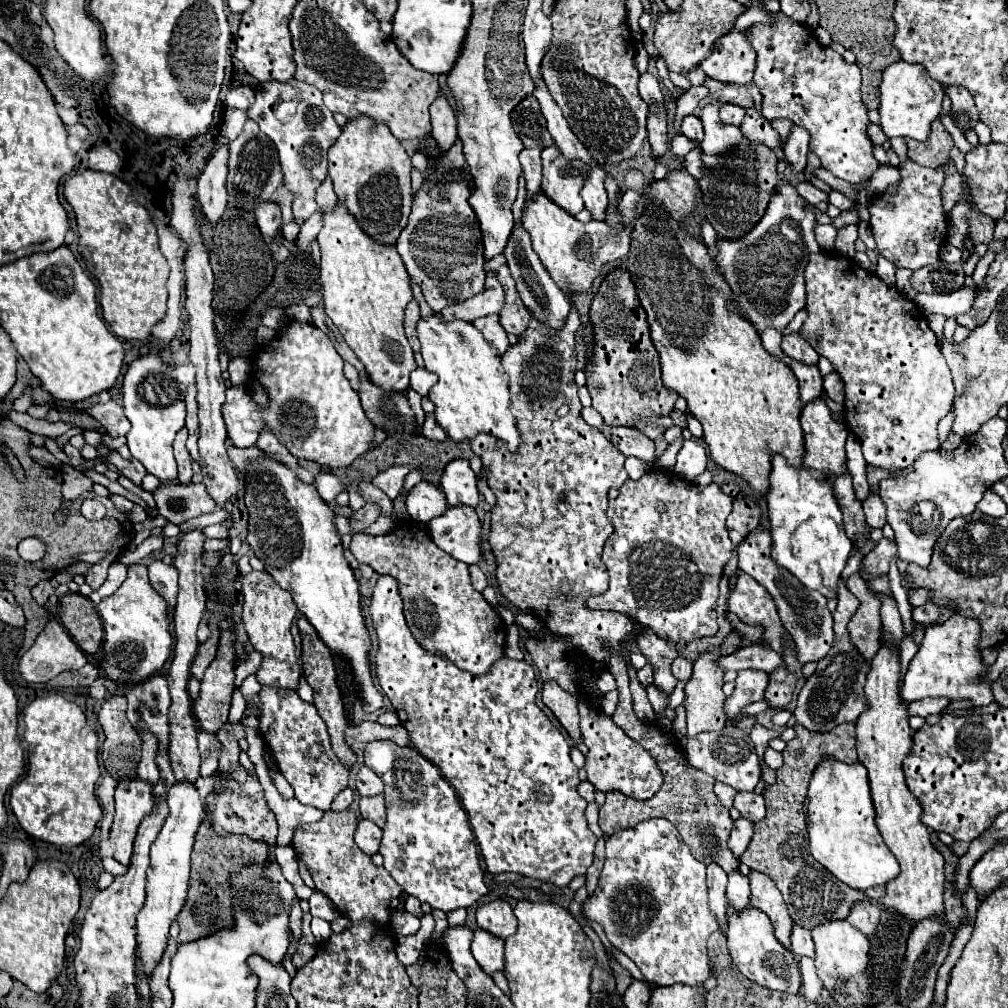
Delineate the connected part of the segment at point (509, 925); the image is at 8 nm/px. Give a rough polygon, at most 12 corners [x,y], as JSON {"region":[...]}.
{"region":[[505,900],[477,908],[477,924],[505,940],[517,918]]}

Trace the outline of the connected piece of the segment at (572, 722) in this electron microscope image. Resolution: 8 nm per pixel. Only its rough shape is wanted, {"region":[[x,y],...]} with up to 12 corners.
{"region":[[543,684],[543,704],[573,740],[581,738],[577,698]]}

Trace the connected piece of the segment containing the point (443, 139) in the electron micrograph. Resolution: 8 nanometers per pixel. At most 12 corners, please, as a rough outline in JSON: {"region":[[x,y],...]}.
{"region":[[443,92],[431,106],[431,136],[441,152],[457,138],[455,112]]}

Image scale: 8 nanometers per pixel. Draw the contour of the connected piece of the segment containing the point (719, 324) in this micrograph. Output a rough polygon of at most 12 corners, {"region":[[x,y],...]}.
{"region":[[663,204],[631,228],[661,358],[721,468],[801,466],[797,378]]}

